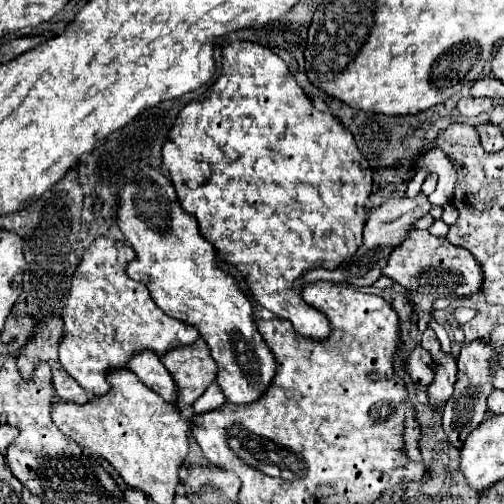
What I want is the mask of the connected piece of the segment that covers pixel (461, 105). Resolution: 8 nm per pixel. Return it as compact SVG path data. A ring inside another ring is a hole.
M467 97L467 99L461 99L457 103L457 109L461 115L465 117L479 117L481 113L489 111L493 107L493 99L473 99L473 97Z

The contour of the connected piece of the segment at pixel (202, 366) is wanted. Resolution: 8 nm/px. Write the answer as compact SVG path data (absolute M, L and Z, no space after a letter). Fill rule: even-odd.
M197 339L187 347L167 351L161 361L177 385L177 401L173 405L179 411L191 407L209 387L209 383L215 381L217 365L211 359L203 339Z

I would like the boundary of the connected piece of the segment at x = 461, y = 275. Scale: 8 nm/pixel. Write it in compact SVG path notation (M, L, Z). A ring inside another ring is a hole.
M411 229L407 233L405 241L391 251L387 265L381 273L405 289L433 293L441 297L447 297L449 293L469 297L475 295L477 289L481 289L481 267L477 265L477 261L473 261L471 253L463 247L449 243L445 237L435 237L429 231L421 229Z

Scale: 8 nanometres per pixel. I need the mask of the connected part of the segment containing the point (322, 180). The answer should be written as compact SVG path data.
M251 41L225 43L221 49L221 75L203 93L203 97L199 101L191 101L189 105L183 107L183 111L179 113L177 121L173 123L169 135L163 143L163 169L171 177L171 183L177 191L181 207L187 213L197 217L201 235L213 243L219 259L223 259L239 269L239 273L245 277L249 293L255 297L255 301L261 303L265 309L273 311L277 317L291 321L291 325L295 327L297 333L307 335L307 337L327 337L327 333L331 333L327 317L301 299L301 293L293 287L293 281L303 271L309 271L315 267L335 269L341 261L345 261L345 257L351 257L357 251L357 245L361 245L361 233L363 233L363 225L365 225L365 201L371 195L373 179L371 179L369 161L359 153L359 149L353 141L353 135L349 131L341 129L341 125L337 125L337 119L331 113L319 113L313 107L313 103L309 103L307 95L297 85L297 81L293 79L293 75L287 69L287 65L283 63L283 59L259 43L251 43Z

